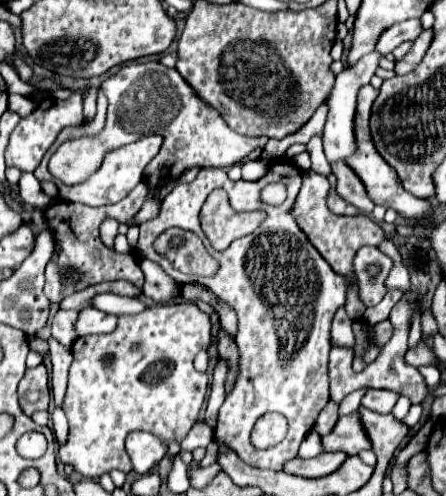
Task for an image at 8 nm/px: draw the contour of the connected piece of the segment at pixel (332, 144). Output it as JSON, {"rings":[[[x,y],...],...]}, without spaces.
{"rings":[[[373,51],[365,57],[361,57],[355,65],[351,65],[349,69],[345,67],[339,75],[336,76],[331,97],[327,99],[329,105],[329,115],[327,115],[327,123],[323,129],[323,149],[327,155],[329,163],[335,161],[345,161],[347,157],[351,157],[357,151],[357,137],[355,137],[355,109],[357,109],[357,93],[363,85],[369,83],[369,79],[375,75],[379,61],[381,61],[381,53]]]}

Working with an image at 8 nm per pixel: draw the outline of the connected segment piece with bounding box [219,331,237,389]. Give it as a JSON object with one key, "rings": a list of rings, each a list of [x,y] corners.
{"rings":[[[223,331],[219,333],[219,355],[227,357],[231,361],[231,371],[229,371],[227,381],[225,381],[225,389],[229,389],[231,381],[235,377],[235,371],[237,371],[237,345]]]}

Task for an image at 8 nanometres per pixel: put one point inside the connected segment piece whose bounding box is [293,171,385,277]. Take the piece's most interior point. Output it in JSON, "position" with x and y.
{"position":[338,238]}

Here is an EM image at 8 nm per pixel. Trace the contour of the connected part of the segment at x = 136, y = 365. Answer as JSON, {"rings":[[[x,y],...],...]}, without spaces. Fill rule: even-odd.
{"rings":[[[187,301],[153,305],[137,315],[117,315],[115,333],[77,339],[73,345],[73,363],[69,369],[69,385],[63,403],[63,411],[69,419],[69,439],[67,445],[59,449],[61,461],[71,463],[83,477],[99,479],[111,469],[119,469],[123,473],[131,471],[131,461],[125,453],[125,437],[129,431],[147,431],[159,437],[165,445],[171,445],[173,441],[181,443],[199,415],[209,383],[207,377],[197,377],[193,359],[199,351],[207,351],[211,343],[211,317],[195,303]],[[107,353],[115,357],[111,367],[103,367],[101,363]]]}

